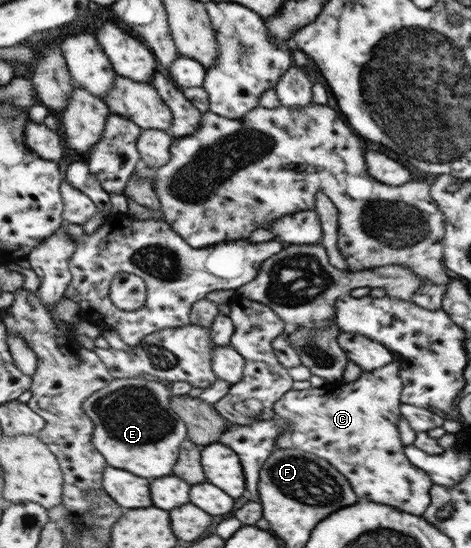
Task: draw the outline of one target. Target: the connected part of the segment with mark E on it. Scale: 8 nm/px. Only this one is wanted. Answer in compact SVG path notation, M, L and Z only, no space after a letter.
M139 377L114 379L83 402L84 412L94 425L92 442L106 459L106 465L155 479L171 475L179 447L187 437L185 422L170 406L168 383Z

